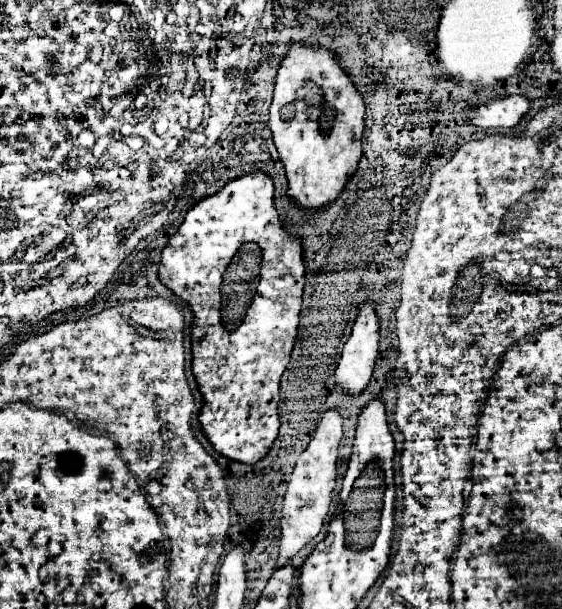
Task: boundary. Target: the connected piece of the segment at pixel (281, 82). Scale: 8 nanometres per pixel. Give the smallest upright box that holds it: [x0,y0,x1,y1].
[270,45,364,213]

